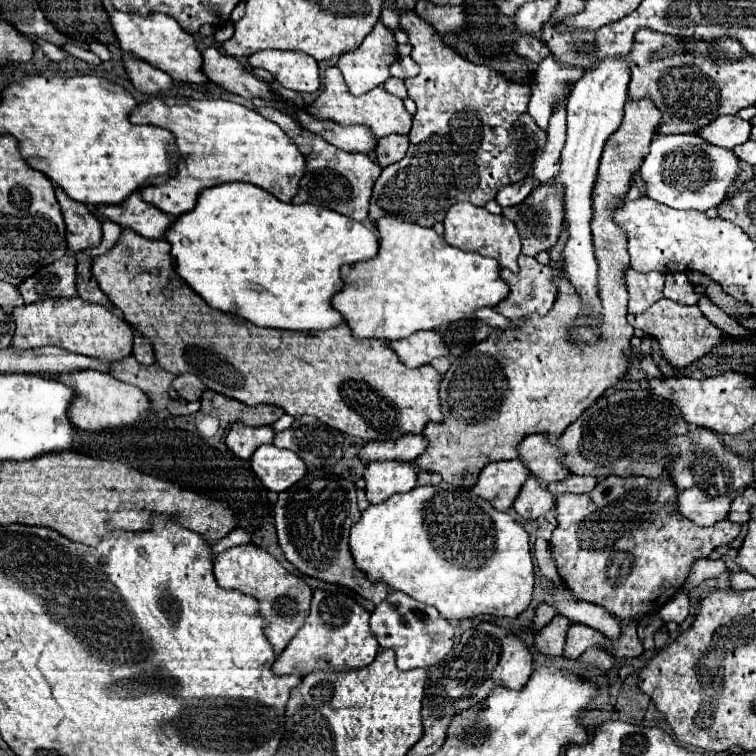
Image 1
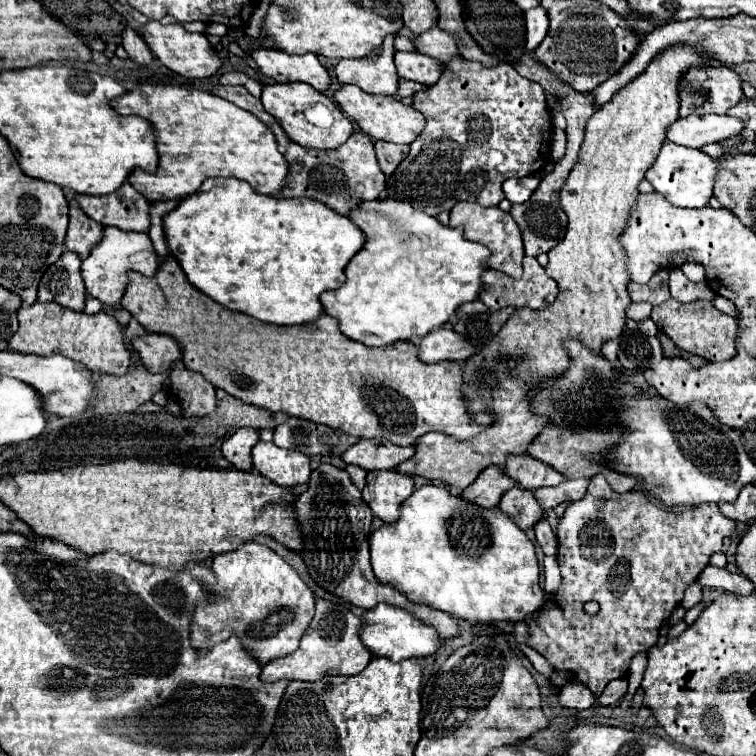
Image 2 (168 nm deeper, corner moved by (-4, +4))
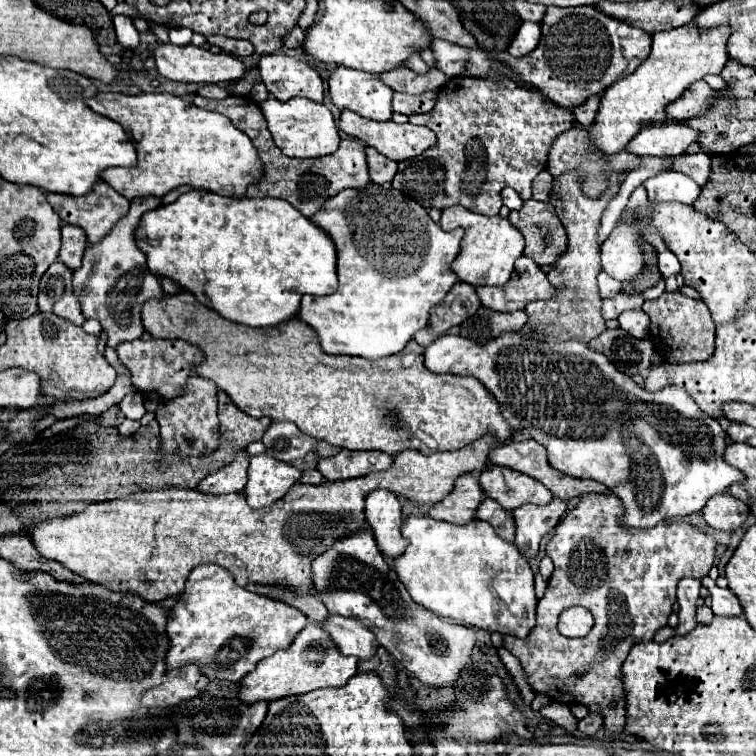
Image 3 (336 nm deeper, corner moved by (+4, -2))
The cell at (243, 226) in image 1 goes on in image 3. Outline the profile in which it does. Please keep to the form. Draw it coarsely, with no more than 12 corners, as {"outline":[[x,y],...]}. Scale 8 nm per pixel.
{"outline":[[279,198],[145,212],[155,276],[261,328],[337,288],[331,238]]}

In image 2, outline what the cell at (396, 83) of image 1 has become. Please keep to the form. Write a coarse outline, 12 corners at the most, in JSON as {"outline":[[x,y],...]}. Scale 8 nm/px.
{"outline":[[399,80],[399,96],[413,96],[423,88],[411,80]]}

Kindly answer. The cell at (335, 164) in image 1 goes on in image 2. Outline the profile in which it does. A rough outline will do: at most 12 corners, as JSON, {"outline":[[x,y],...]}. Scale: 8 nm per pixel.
{"outline":[[215,86],[275,134],[289,160],[279,196],[349,216],[377,200],[385,174],[369,136],[335,150],[293,142],[243,86]]}

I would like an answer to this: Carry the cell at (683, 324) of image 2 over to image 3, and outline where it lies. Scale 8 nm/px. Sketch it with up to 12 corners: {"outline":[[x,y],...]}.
{"outline":[[679,292],[645,300],[649,340],[667,361],[705,360],[715,324]]}

